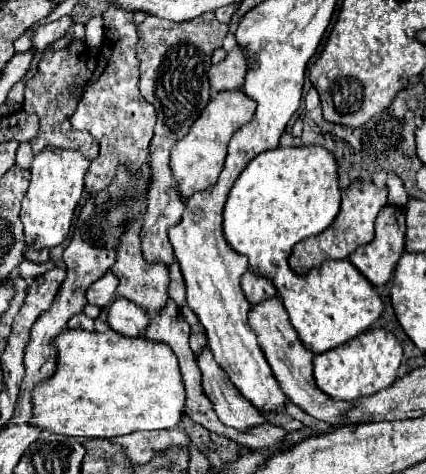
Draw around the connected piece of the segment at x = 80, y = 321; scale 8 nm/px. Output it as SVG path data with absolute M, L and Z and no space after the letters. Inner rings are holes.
M79 313L75 315L69 323L67 323L69 329L85 329L85 331L93 331L93 319L89 319L85 313Z

